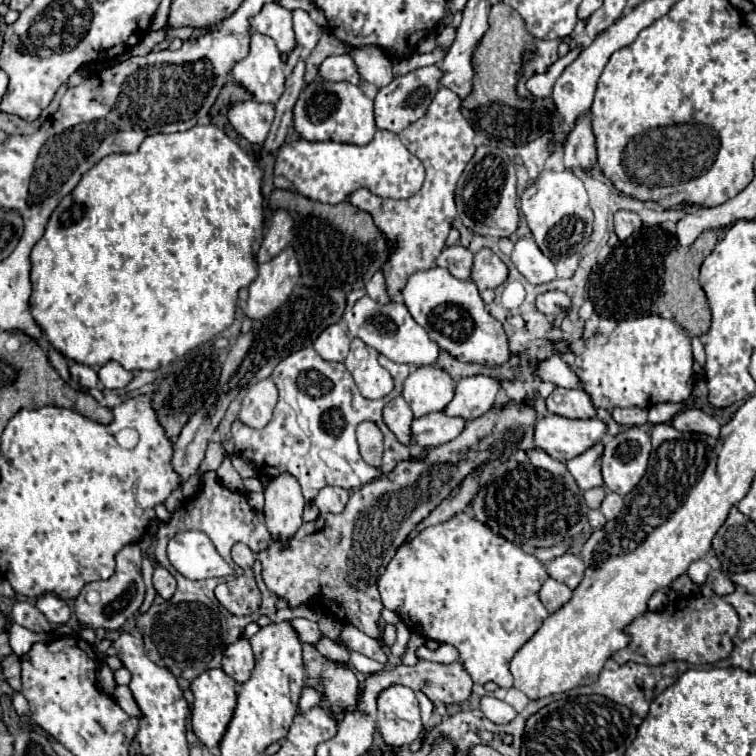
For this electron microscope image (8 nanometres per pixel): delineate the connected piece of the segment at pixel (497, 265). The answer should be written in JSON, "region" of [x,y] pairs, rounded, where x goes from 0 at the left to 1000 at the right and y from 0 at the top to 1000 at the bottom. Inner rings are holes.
{"region":[[[638,329],[627,337],[624,372],[632,382],[656,382],[672,366],[669,348],[648,329]]]}

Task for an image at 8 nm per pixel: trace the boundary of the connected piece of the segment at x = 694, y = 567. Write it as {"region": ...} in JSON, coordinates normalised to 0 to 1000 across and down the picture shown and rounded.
{"region":[[[923,741],[911,749],[909,759],[918,771],[930,774],[935,767],[939,754],[940,750],[938,746]]]}

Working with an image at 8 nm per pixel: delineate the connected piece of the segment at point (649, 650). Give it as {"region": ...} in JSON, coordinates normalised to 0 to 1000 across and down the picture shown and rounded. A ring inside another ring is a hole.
{"region":[[[926,784],[899,795],[870,811],[852,811],[828,827],[825,837],[833,843],[828,858],[810,866],[817,880],[878,880],[884,874],[910,874],[918,880],[947,877],[960,872],[968,861],[968,843],[976,835],[974,808],[955,790],[931,790]]]}

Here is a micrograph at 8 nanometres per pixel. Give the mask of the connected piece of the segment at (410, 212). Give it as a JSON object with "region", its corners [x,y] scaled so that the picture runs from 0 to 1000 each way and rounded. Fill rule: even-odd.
{"region":[[[582,115],[563,152],[550,163],[545,163],[542,168],[537,168],[532,176],[526,176],[534,194],[545,205],[550,205],[563,224],[563,237],[558,250],[540,263],[508,263],[481,247],[463,258],[463,269],[489,282],[500,303],[519,321],[524,321],[524,332],[516,337],[513,348],[505,356],[519,396],[529,390],[545,361],[556,356],[566,356],[587,329],[587,319],[593,313],[598,292],[603,290],[603,269],[601,269],[603,239],[630,200],[627,179],[630,176],[624,165],[614,157],[608,147],[608,131],[603,128],[603,123],[598,123],[590,115]]]}

